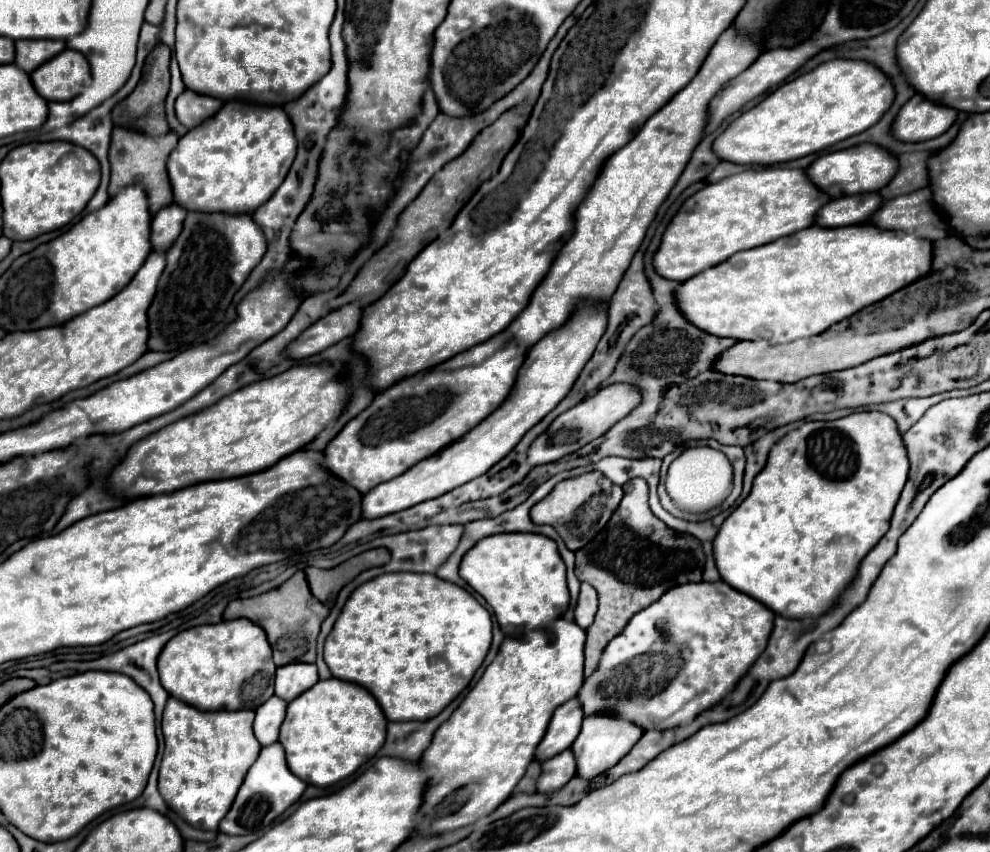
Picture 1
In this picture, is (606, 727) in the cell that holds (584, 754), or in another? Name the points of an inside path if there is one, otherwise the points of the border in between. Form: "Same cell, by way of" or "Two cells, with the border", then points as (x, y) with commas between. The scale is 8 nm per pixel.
Same cell, by way of (598, 740)

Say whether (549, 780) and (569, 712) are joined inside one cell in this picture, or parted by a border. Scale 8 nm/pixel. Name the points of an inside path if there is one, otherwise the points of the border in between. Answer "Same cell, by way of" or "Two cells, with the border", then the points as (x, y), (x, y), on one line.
Two cells, with the border (542, 762), (546, 761), (546, 759), (550, 759), (550, 757), (553, 757), (558, 753), (562, 753), (562, 751), (565, 751), (566, 749), (572, 748)

